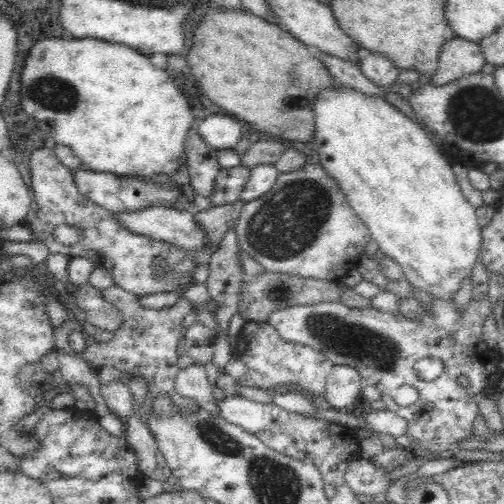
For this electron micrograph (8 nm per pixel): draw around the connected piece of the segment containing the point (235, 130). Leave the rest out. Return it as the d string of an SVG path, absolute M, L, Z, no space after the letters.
M220 113L203 118L197 130L209 146L218 151L234 149L243 137L240 122Z

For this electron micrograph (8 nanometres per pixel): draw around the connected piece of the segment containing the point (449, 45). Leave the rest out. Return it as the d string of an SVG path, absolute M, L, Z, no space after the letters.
M452 38L440 49L437 72L431 76L432 85L443 85L461 76L480 72L485 56L479 43Z

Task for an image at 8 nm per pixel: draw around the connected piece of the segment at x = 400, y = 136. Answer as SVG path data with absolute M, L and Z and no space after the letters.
M330 87L322 89L320 96L314 104L314 120L315 133L313 141L316 142L315 159L326 169L326 172L336 179L340 188L346 193L346 198L349 200L350 206L354 212L363 220L363 223L369 228L372 240L376 240L379 246L379 256L388 256L396 261L402 268L403 278L410 283L410 286L415 290L418 289L418 296L423 300L433 301L434 299L446 301L454 300L454 296L461 289L461 285L466 278L471 277L471 273L475 264L480 260L480 252L482 245L481 228L477 223L477 214L474 207L466 200L462 193L454 171L452 171L451 158L444 149L434 144L426 131L422 129L419 121L415 121L406 117L402 112L399 112L394 106L390 105L383 98L373 98L372 96L363 96L354 89L346 87Z

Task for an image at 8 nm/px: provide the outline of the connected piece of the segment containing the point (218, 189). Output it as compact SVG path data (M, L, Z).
M242 165L229 169L220 169L216 175L214 190L209 198L210 206L232 204L232 202L240 199L250 173L251 169Z

